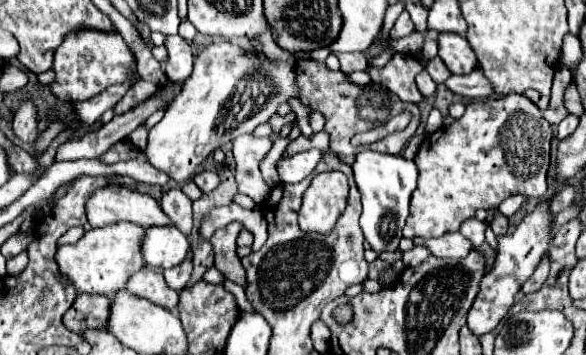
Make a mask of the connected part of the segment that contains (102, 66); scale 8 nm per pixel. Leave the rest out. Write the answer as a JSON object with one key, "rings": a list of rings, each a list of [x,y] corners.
{"rings":[[[70,33],[64,45],[56,49],[52,67],[56,71],[56,81],[50,87],[60,101],[86,101],[102,93],[108,85],[124,81],[124,77],[132,73],[132,65],[136,65],[136,59],[120,33]]]}

